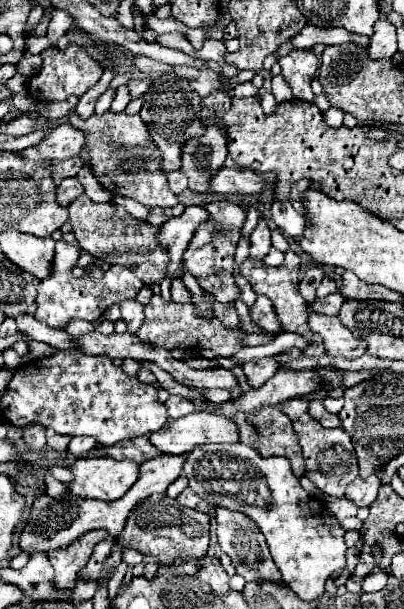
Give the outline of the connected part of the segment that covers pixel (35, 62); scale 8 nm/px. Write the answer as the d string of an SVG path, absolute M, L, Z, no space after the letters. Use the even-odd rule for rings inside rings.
M25 55L19 63L17 63L17 71L21 75L27 75L27 77L33 77L41 67L41 57L39 55Z

